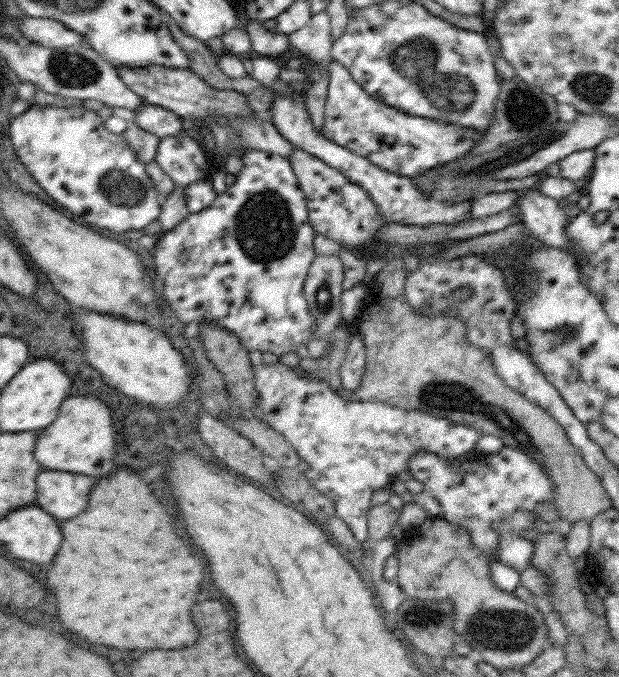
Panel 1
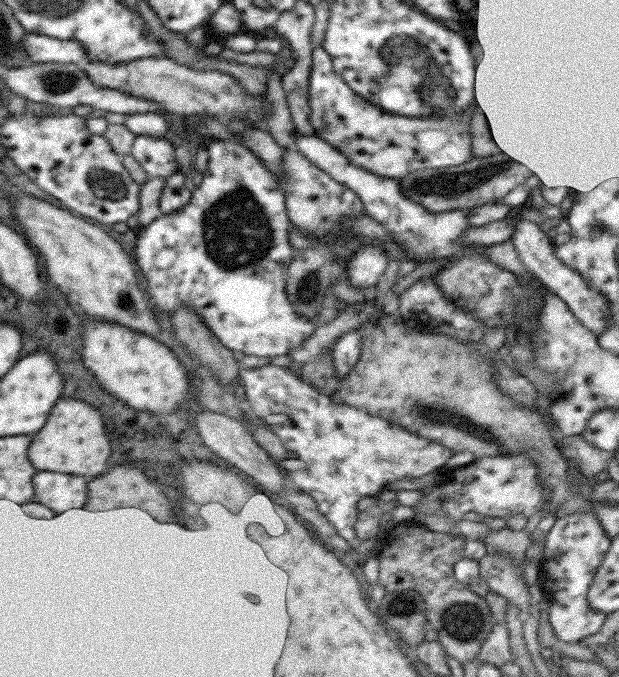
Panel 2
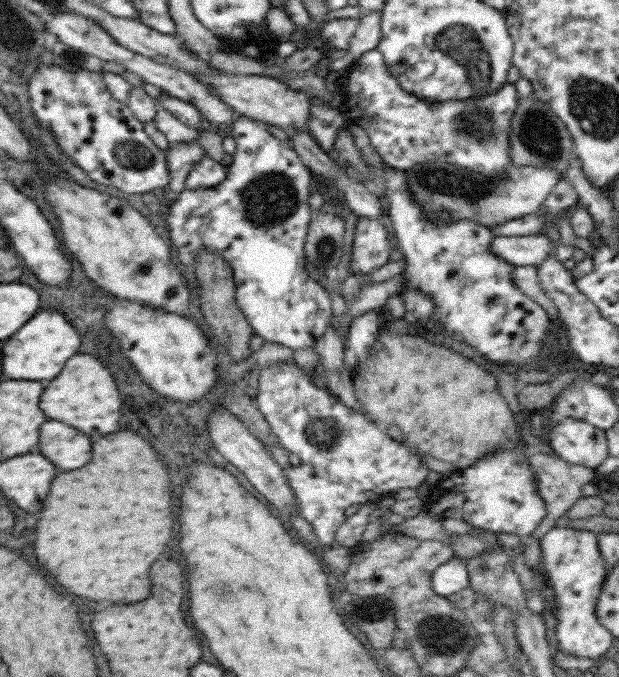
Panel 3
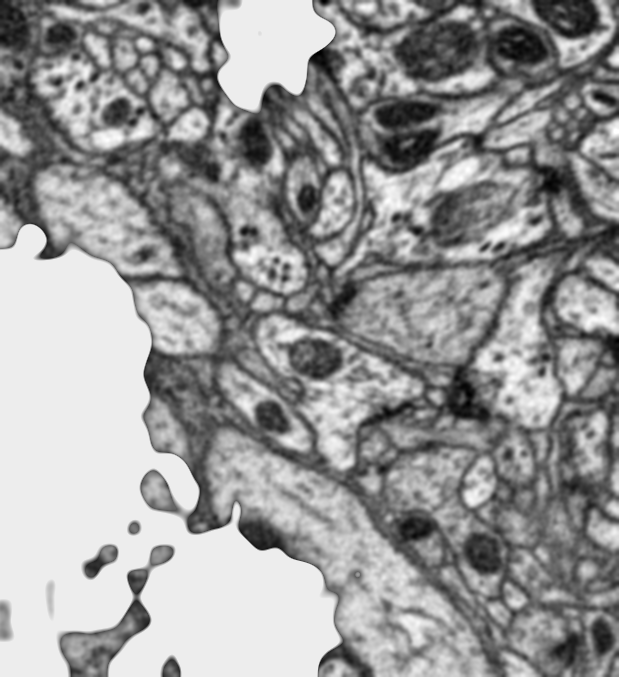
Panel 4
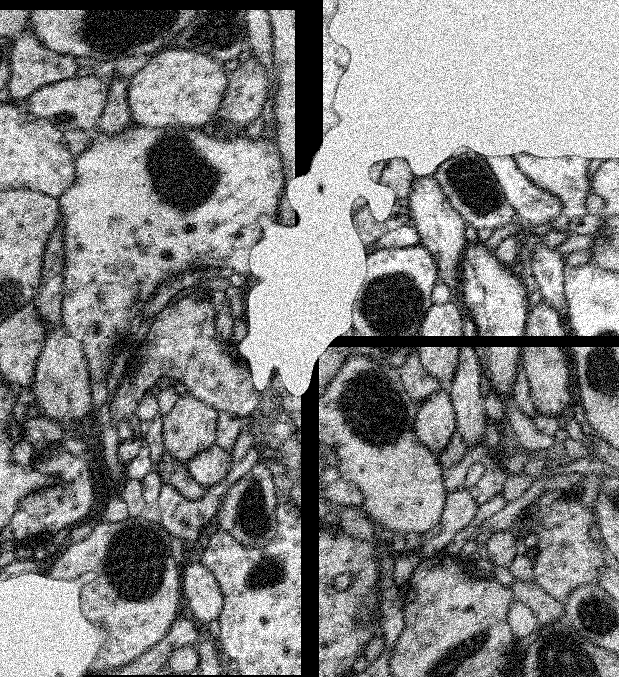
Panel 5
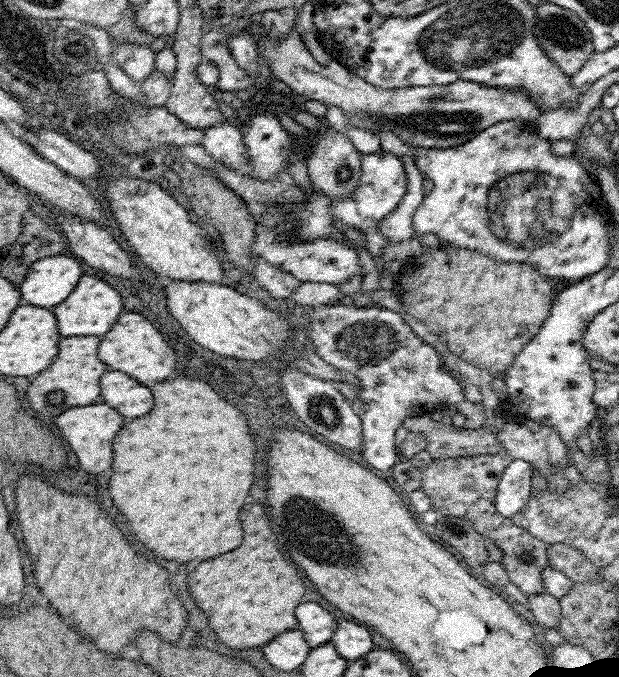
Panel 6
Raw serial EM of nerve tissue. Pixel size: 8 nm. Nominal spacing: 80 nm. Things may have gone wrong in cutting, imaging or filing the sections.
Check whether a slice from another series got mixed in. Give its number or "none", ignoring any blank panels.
5

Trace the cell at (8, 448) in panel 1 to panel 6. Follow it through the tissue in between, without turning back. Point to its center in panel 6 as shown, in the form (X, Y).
(74, 380)

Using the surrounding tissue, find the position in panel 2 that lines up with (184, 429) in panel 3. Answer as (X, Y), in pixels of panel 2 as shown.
(184, 443)

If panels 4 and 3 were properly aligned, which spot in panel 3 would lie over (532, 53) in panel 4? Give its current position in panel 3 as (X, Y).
(556, 157)

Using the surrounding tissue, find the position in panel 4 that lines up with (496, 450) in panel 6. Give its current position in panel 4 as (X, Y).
(463, 441)

